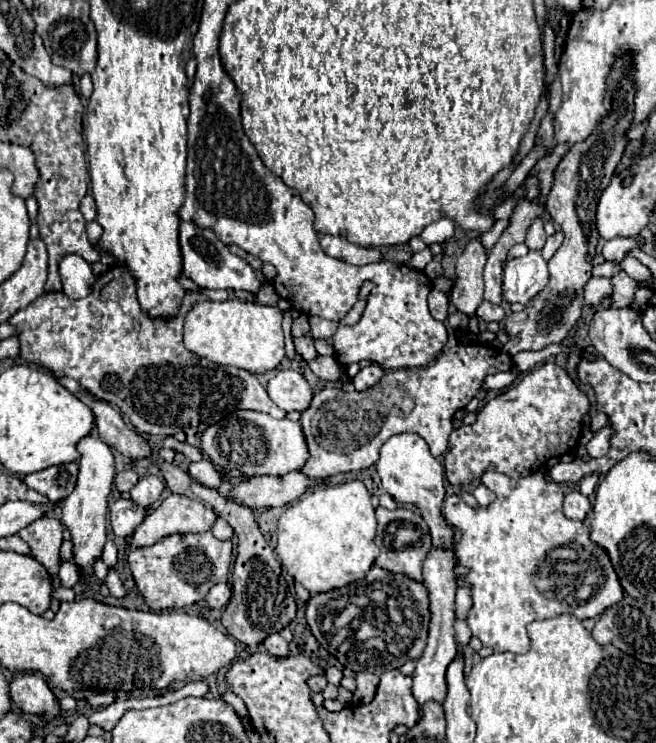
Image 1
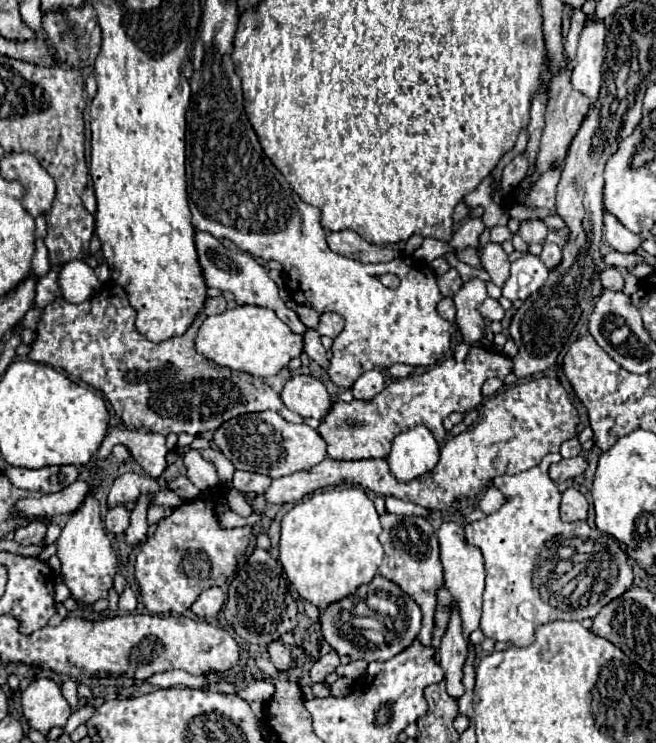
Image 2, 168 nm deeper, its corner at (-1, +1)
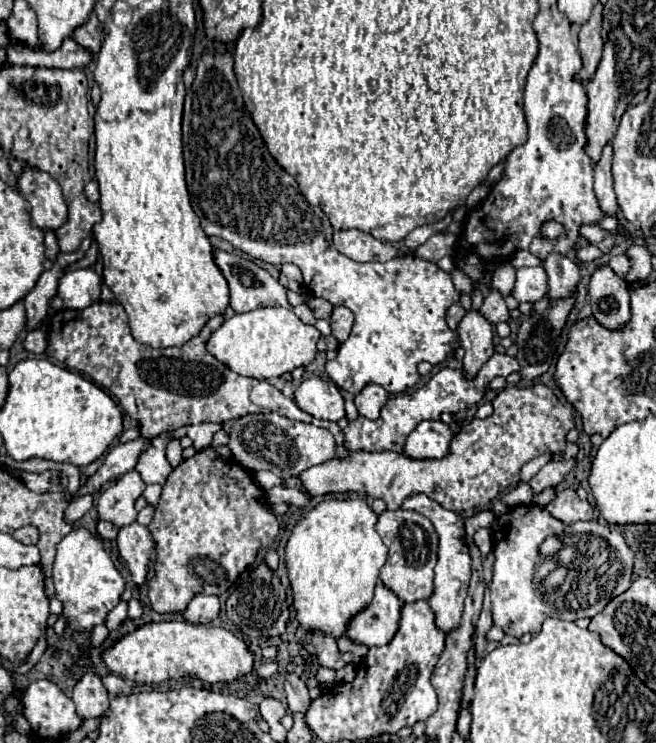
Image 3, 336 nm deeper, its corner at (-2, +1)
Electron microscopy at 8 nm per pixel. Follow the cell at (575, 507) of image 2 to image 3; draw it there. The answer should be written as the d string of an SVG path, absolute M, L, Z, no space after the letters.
M566 488L558 492L558 496L546 506L546 510L564 524L572 524L578 520L594 520L594 508L580 500L574 488Z

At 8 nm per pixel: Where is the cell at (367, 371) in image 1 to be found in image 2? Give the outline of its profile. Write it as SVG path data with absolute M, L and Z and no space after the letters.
M367 370L363 372L357 382L353 384L353 396L359 400L371 400L375 394L379 394L385 388L385 374L379 370Z

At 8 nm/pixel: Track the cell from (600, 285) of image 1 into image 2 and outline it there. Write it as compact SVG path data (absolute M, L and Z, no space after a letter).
M607 268L605 272L601 272L601 286L605 290L623 290L623 284L625 284L625 278L623 274L617 270L617 268Z

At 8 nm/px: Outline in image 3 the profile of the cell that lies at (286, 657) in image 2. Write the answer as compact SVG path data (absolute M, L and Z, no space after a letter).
M288 674L286 682L284 682L284 690L286 690L290 712L306 714L306 710L308 710L308 706L312 702L306 684L296 674Z

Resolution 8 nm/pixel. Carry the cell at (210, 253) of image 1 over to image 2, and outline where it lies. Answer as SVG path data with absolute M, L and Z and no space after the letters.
M195 232L195 246L199 254L199 264L203 270L203 280L209 288L217 288L221 292L231 292L235 294L237 304L253 304L253 306L265 306L275 310L275 314L293 330L293 334L305 334L307 328L301 324L297 314L289 308L279 298L279 286L269 278L267 270L255 262L255 258L247 252L233 252L227 250L217 238L213 238L207 232Z

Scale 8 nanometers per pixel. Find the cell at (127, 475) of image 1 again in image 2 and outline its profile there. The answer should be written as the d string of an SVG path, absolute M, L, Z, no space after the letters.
M127 472L127 474L121 474L113 482L107 504L109 504L109 508L121 506L121 504L127 504L129 500L137 500L137 496L143 492L157 492L157 490L159 490L159 486L155 480L135 474L135 472Z

